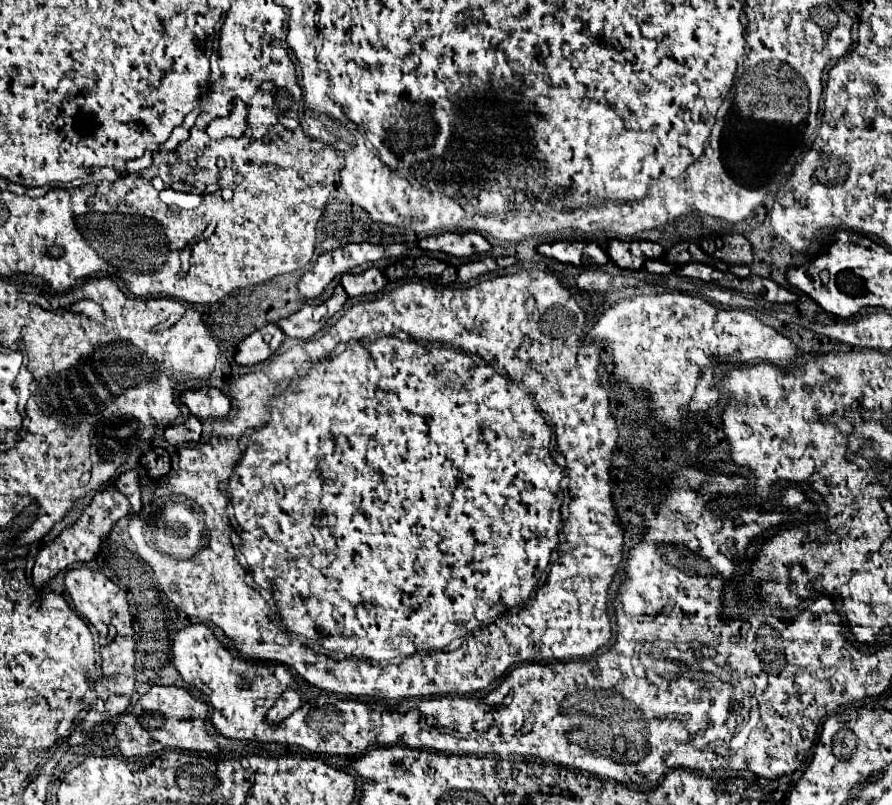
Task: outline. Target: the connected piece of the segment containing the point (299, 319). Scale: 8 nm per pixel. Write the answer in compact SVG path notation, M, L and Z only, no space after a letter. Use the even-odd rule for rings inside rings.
M306 305L306 307L302 307L300 311L296 311L294 315L290 315L288 319L280 319L280 321L278 321L278 327L280 327L288 337L310 339L310 337L314 337L314 335L322 329L320 323L314 323L312 311L314 311L314 307Z

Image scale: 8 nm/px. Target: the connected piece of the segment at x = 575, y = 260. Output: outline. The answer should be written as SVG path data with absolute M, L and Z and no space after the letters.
M560 241L560 243L550 243L550 245L542 245L540 253L546 257L552 257L560 263L570 263L580 267L584 263L584 243L568 243L568 241Z

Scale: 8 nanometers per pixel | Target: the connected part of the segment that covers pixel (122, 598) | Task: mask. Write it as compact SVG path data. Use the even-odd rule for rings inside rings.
M70 569L66 573L64 583L66 583L66 591L72 597L76 611L82 617L86 617L90 621L90 625L96 627L102 645L110 645L122 631L124 631L122 635L128 635L128 637L134 635L132 613L130 613L130 607L128 607L126 593L116 583L112 583L104 573L90 571L90 569Z

